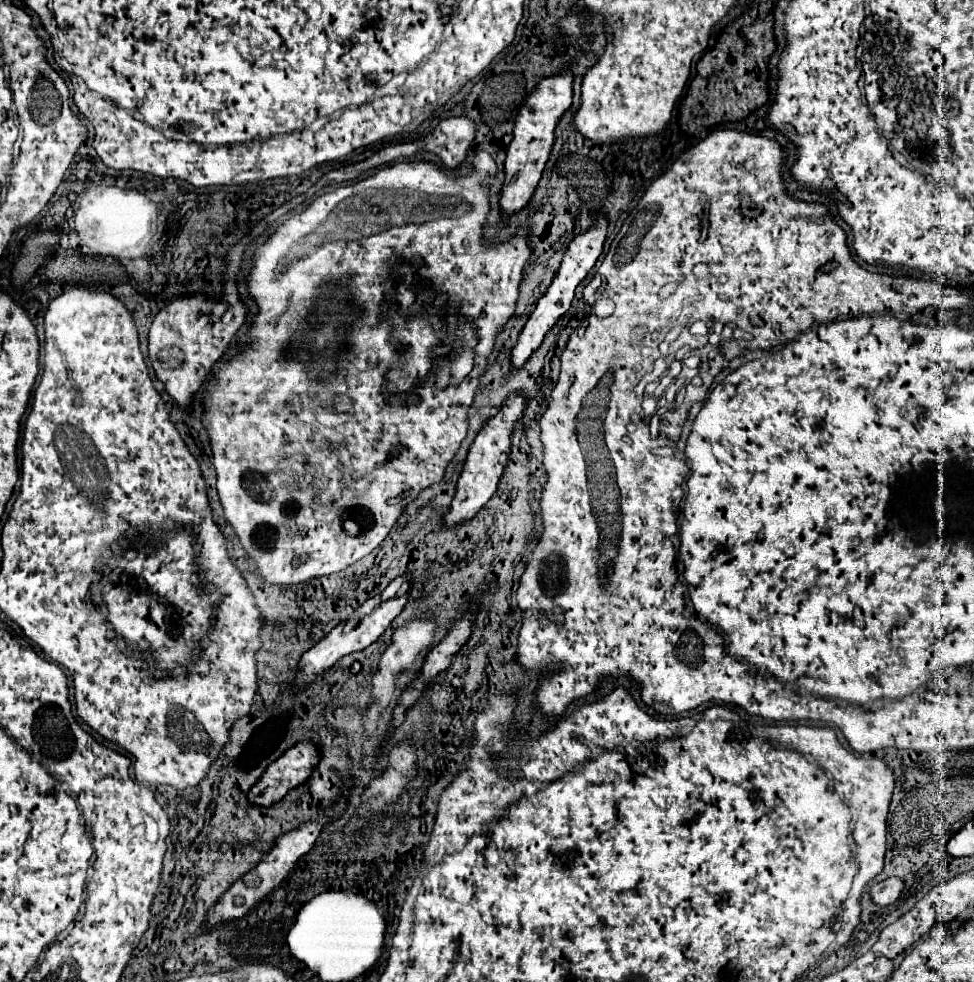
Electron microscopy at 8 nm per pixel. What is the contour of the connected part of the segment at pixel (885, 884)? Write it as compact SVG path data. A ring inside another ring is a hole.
M887 878L887 880L881 880L881 882L873 884L871 898L879 906L889 906L899 898L901 890L903 890L903 880L901 878Z

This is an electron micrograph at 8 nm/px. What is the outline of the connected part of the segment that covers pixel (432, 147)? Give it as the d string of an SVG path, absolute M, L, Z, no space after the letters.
M453 116L443 120L431 138L425 140L425 150L437 154L447 168L457 168L477 134L475 120L467 116Z

